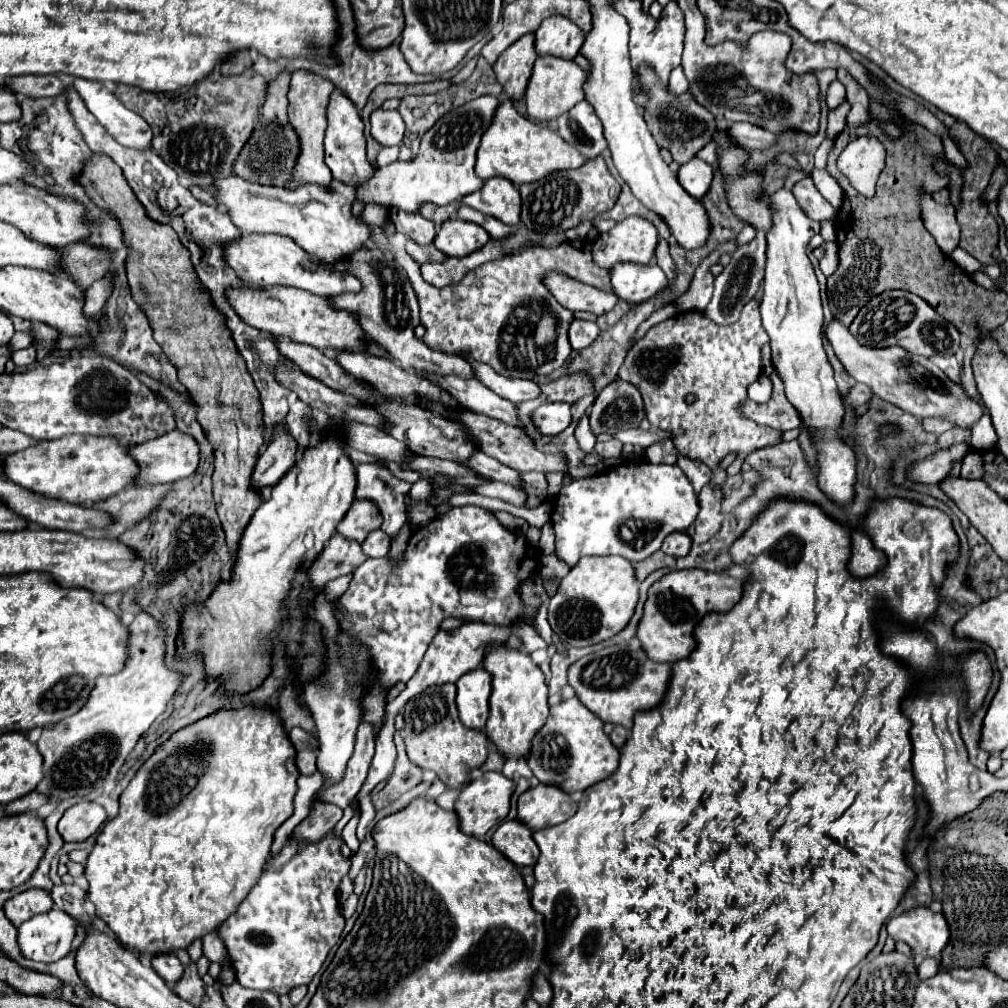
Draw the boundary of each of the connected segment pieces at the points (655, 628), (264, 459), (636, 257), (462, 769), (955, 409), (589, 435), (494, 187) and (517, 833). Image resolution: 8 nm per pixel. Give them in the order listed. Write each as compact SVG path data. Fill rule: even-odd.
M687 569L667 573L649 589L649 599L645 603L643 619L637 629L637 637L643 641L643 649L649 653L649 659L675 663L689 657L697 647L693 629L699 619L703 619L711 611L729 611L741 599L743 585L743 581L715 571Z
M287 433L277 437L265 453L259 455L253 475L251 475L251 489L257 493L263 493L265 489L271 489L273 485L279 483L279 479L295 465L295 455L297 455L297 443L295 439Z
M627 217L593 241L593 261L605 269L623 261L651 263L655 259L657 241L657 229L649 221Z
M441 685L427 689L405 705L403 739L407 757L421 769L431 769L451 789L461 789L469 783L469 771L479 769L489 755L489 739L483 731L467 729L457 715L455 685Z
M831 319L829 325L823 329L825 339L831 343L837 359L843 363L845 371L859 383L865 383L873 389L875 395L881 399L901 407L903 411L919 417L919 419L933 419L933 417L947 417L959 427L967 427L975 423L983 415L983 407L969 399L959 383L951 381L939 367L929 361L921 361L917 355L901 349L901 347L887 347L887 349L871 349L861 345L841 321Z
M583 415L583 417L579 419L579 425L577 425L577 429L575 429L575 439L577 439L577 443L579 443L579 447L581 447L583 453L588 454L593 451L596 444L596 437L590 429L587 415Z
M505 177L487 179L479 191L465 195L461 201L463 205L469 205L491 217L497 217L507 225L519 223L519 211L521 211L519 189Z
M505 821L497 829L493 833L493 847L517 867L535 865L539 857L539 847L533 841L531 829L519 821Z

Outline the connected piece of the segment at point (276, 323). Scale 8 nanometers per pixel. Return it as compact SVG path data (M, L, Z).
M273 285L267 289L229 287L225 291L225 297L247 325L273 333L277 337L289 337L291 341L307 343L321 351L363 347L365 333L359 327L357 317L347 311L333 311L327 303L327 297L317 297L313 293L305 293L303 289L293 289L285 285Z

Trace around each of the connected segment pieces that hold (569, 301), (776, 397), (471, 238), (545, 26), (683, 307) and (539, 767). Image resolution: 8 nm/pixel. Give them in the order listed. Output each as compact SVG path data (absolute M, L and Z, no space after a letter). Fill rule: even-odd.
M549 271L543 275L543 285L553 297L569 311L591 311L595 315L603 315L611 311L617 303L615 293L605 293L567 277L561 271Z
M777 373L771 375L771 381L773 381L771 401L769 403L755 403L751 399L745 399L739 405L741 415L755 421L757 425L771 427L771 429L777 429L777 431L801 427L801 417L797 413L797 409L787 401L781 379L777 377Z
M447 219L435 237L435 247L449 257L467 257L489 239L489 233L479 225L463 219Z
M563 15L545 19L535 31L535 37L539 55L555 55L561 59L573 59L581 49L581 41L585 41L585 33Z
M727 241L723 243L717 251L713 251L697 269L695 273L695 279L691 281L691 287L687 289L687 293L683 293L679 299L673 301L675 307L679 307L679 311L705 311L705 307L709 305L711 301L711 295L713 295L713 275L709 273L709 267L713 263L717 263L719 255L721 253L727 253L727 251L733 251L733 245L735 241Z
M573 697L551 707L547 723L533 737L527 765L541 783L557 785L565 793L575 793L607 779L619 765L619 751L605 735L603 721Z

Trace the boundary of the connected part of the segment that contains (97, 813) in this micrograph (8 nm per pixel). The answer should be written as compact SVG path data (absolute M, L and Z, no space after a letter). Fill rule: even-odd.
M81 801L69 807L59 819L59 833L65 841L85 841L107 821L105 809L95 801Z

